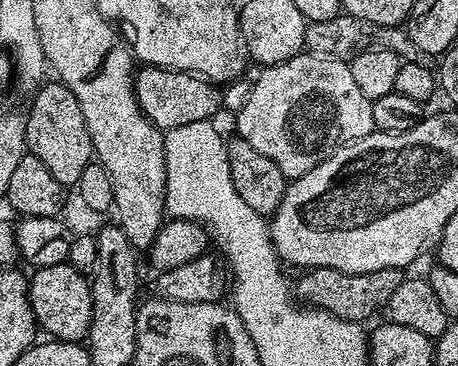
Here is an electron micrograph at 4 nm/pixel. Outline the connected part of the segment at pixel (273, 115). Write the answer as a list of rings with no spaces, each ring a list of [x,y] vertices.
[[[302,51],[278,65],[266,65],[260,72],[246,105],[235,115],[235,133],[267,155],[286,179],[307,175],[336,149],[374,132],[373,103],[359,91],[348,61]]]

